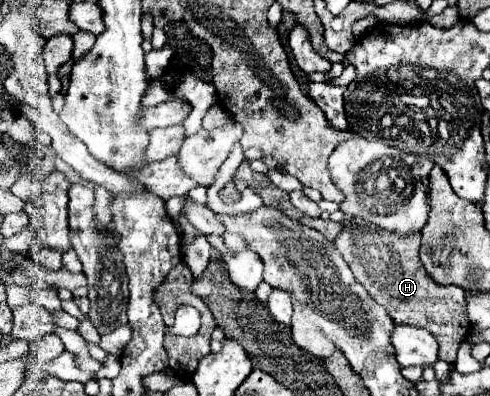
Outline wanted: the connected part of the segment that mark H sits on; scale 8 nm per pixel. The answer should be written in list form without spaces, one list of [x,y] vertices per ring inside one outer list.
[[[345,219],[345,229],[335,239],[335,247],[351,267],[355,279],[379,305],[387,309],[393,321],[399,321],[399,325],[423,327],[433,333],[439,343],[439,359],[455,363],[457,349],[471,331],[465,311],[465,293],[457,285],[439,285],[427,277],[427,271],[419,261],[419,233],[411,237],[397,237],[393,233],[375,229],[375,225],[369,221]]]

